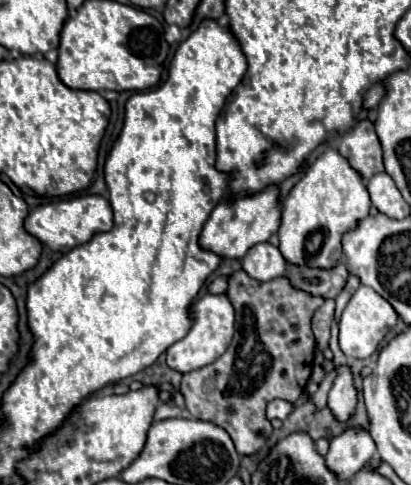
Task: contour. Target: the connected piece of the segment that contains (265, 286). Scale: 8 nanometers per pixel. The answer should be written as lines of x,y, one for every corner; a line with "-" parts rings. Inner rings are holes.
242,269
234,271
228,277
226,297
230,299
236,311
236,335
226,353
212,365
182,375
180,393
184,395
186,409
190,411
192,417
220,425
230,433
240,455
252,455
266,443
266,439
272,433
272,425
266,419
266,405
272,399
286,399
294,403
310,379
312,359
316,351
310,319
312,313
324,303
324,299
318,299
318,295
306,295
306,291
290,287
290,281
286,277
276,277
272,281
262,283
250,279

